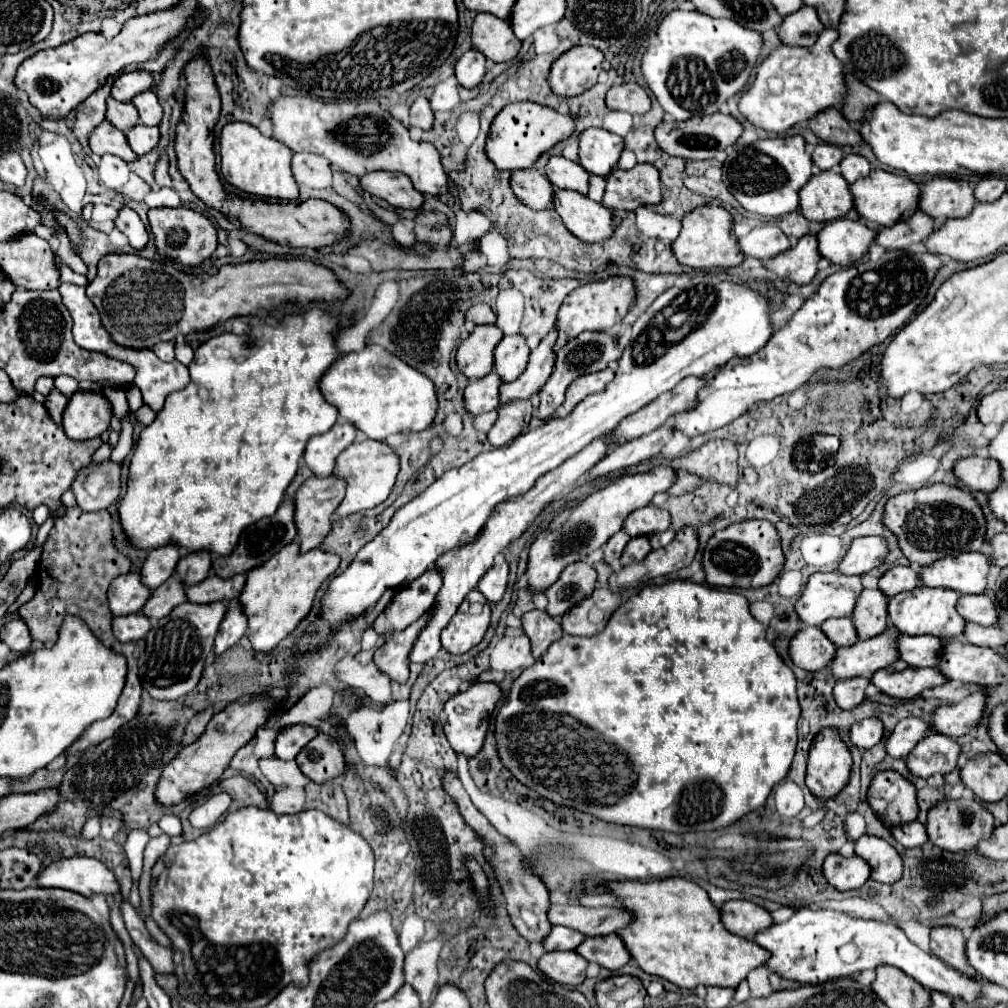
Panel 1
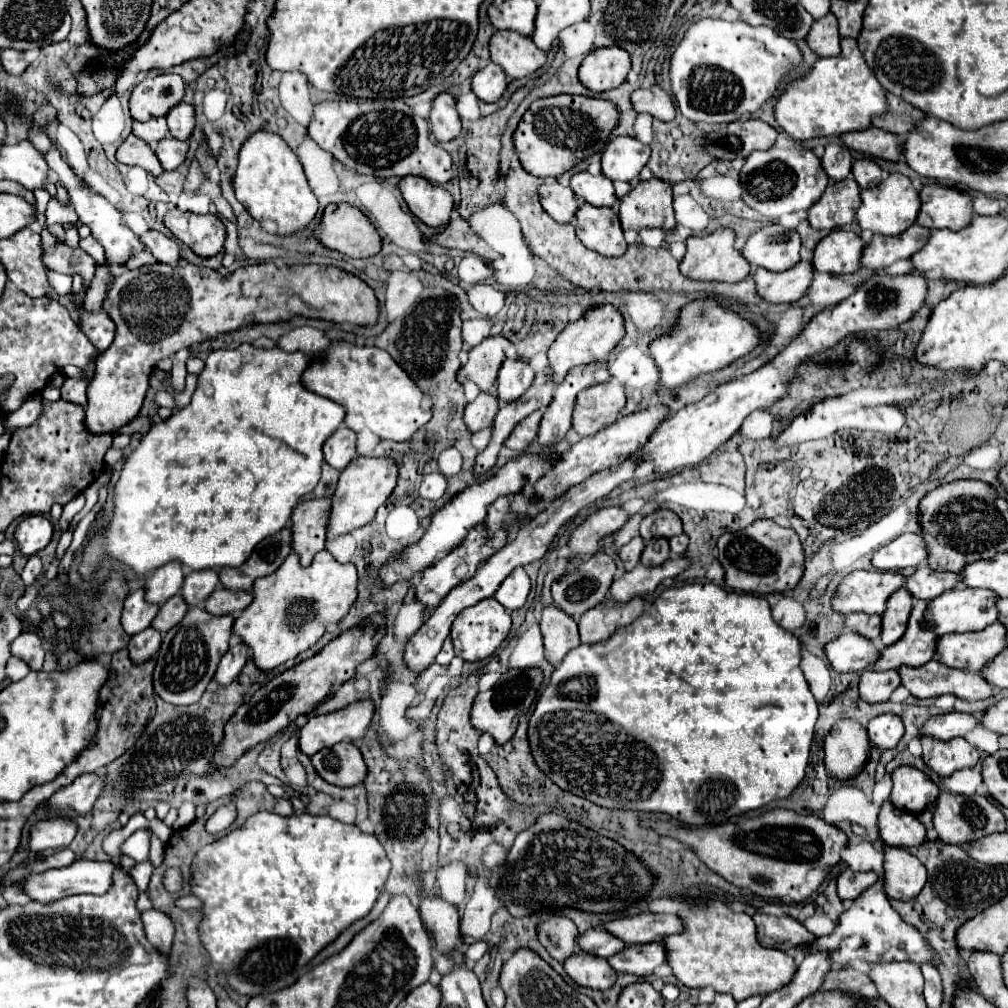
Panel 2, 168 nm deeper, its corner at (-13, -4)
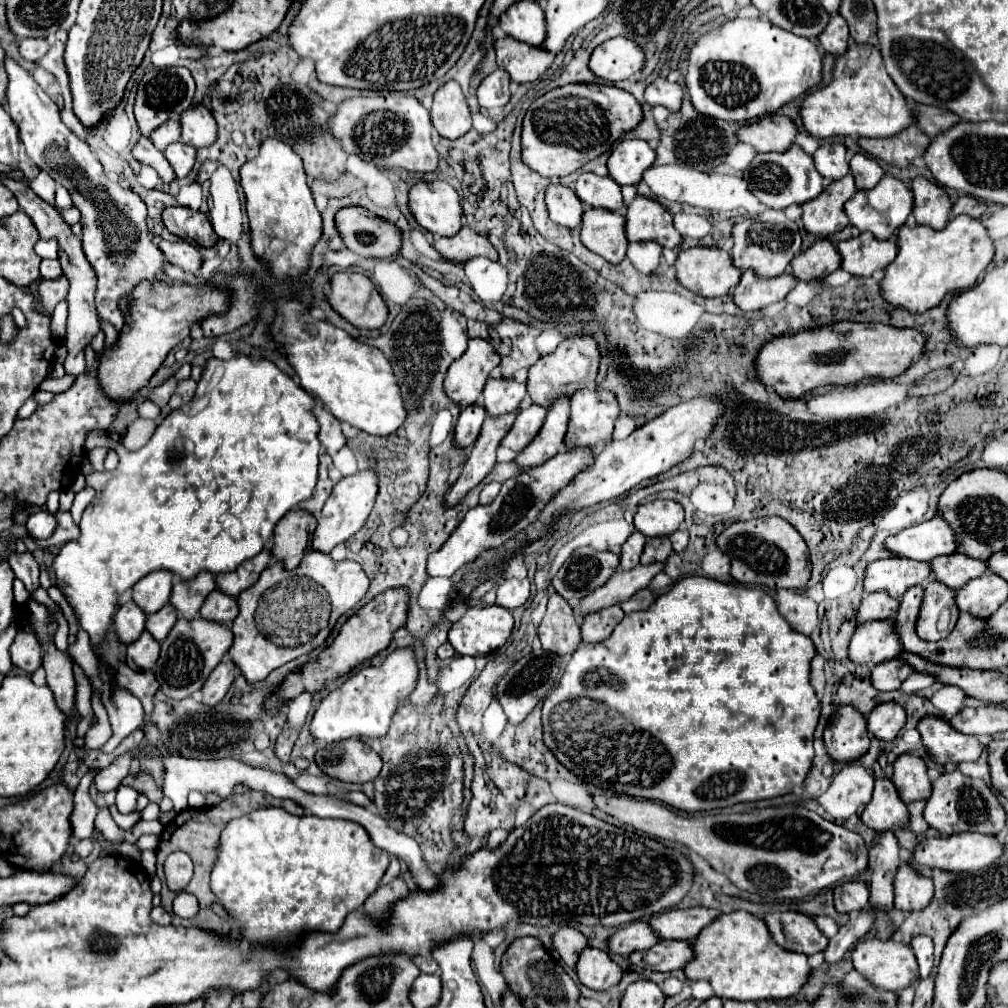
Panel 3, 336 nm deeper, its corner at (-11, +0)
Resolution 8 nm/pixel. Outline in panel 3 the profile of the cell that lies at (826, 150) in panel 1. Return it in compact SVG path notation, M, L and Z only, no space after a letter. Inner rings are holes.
M822 143L812 157L818 173L828 181L842 179L850 173L850 165L846 161L846 147L842 143Z

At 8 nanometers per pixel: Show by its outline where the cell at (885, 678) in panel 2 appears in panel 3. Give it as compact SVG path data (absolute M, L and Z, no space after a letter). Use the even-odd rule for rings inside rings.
M900 659L884 661L872 669L872 685L878 691L896 691L900 683L912 673L912 667Z

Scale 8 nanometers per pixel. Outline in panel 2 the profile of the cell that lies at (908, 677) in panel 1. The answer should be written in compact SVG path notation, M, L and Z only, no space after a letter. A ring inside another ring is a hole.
M928 661L922 667L902 665L898 671L902 677L902 685L920 699L950 693L966 701L980 701L994 695L994 687L982 675L954 669L938 661Z

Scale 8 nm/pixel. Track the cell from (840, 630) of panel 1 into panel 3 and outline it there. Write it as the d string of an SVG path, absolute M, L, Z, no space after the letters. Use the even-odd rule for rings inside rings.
M868 593L856 613L856 621L858 625L868 623L868 621L884 621L884 619L892 619L898 611L898 599L892 599L888 593Z

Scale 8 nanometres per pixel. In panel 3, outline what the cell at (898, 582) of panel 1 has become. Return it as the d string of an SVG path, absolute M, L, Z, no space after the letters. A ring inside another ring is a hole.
M960 553L936 557L930 561L930 567L932 567L934 579L948 585L950 589L964 587L970 579L980 577L988 569L984 561L976 561Z

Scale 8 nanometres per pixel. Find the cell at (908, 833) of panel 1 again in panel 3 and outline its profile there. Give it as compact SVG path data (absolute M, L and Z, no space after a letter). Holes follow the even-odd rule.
M876 779L872 801L866 805L864 813L860 815L866 827L874 829L876 833L902 829L910 821L910 813L906 805L898 799L898 793L890 779Z

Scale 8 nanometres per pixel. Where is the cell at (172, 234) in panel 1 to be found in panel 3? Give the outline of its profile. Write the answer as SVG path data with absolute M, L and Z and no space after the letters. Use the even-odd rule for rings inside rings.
M166 207L162 221L170 233L182 239L196 241L202 247L216 243L214 229L202 211L192 211L190 207Z

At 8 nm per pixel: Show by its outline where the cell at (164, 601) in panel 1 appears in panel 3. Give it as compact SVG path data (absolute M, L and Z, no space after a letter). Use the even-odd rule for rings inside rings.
M168 603L160 611L156 611L154 615L148 615L148 619L146 619L146 631L150 631L154 639L162 641L170 633L170 629L174 627L176 619L178 619L176 607Z

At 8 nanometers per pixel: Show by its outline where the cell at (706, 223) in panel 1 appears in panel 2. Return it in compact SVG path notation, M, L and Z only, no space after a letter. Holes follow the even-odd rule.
M718 229L706 237L690 237L686 241L686 255L680 263L680 273L696 281L720 281L720 283L738 283L750 275L750 265L740 251L734 249L734 233L730 229Z

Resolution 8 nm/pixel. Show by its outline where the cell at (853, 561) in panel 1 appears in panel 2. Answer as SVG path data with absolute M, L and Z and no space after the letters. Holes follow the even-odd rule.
M904 533L888 545L880 547L872 563L880 571L898 571L904 567L918 567L928 559L928 547L922 533Z

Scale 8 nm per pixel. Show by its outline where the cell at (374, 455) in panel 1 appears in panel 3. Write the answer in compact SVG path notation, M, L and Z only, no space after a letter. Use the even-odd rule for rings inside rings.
M364 469L364 471L358 471L354 475L344 477L334 487L324 509L318 515L318 527L316 527L314 537L312 537L312 547L322 551L322 553L330 553L334 545L344 543L348 537L352 537L368 519L368 515L374 507L376 493L378 493L378 485L376 485L376 473L372 473L372 469Z

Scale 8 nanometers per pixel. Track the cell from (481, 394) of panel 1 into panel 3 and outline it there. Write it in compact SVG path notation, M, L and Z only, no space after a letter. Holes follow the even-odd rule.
M480 405L464 407L460 417L458 417L458 423L454 427L454 443L458 447L474 445L474 441L476 441L476 437L480 433L480 427L484 423L484 417L486 417L484 407L480 407Z

